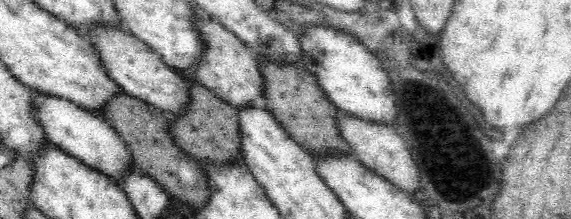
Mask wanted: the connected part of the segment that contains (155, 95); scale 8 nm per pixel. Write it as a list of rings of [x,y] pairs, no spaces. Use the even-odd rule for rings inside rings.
[[[103,26],[91,30],[89,38],[93,42],[93,47],[97,48],[109,78],[116,82],[123,92],[161,109],[168,115],[177,114],[188,108],[191,80],[179,76],[176,71],[163,63],[161,56],[152,52],[131,32],[115,30],[114,26]]]

